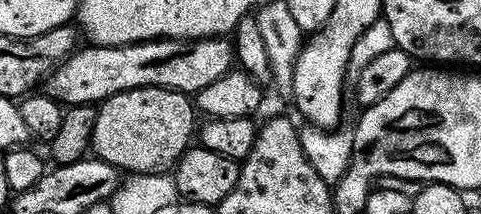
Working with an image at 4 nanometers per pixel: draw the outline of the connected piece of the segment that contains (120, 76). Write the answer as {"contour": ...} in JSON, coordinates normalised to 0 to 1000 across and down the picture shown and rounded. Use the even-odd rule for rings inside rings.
{"contour":[[[464,173],[308,182],[258,220],[173,210],[98,355],[94,439],[125,491],[139,481],[204,491],[243,435],[287,407],[341,407],[403,435],[426,416],[426,397],[441,393],[443,379],[451,379],[451,360],[482,327],[489,290],[489,224]]]}

